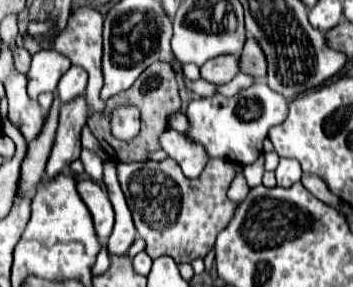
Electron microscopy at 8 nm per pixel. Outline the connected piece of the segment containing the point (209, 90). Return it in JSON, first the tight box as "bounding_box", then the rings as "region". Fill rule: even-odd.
{"bounding_box":[184,77,218,97],"region":[[[184,77],[184,83],[186,83],[186,87],[188,89],[192,89],[196,95],[200,95],[200,97],[214,97],[216,93],[218,93],[218,87],[214,87],[212,83],[208,83],[208,81],[204,81],[204,79],[198,79],[196,83],[194,81],[188,81],[186,77]]]}

